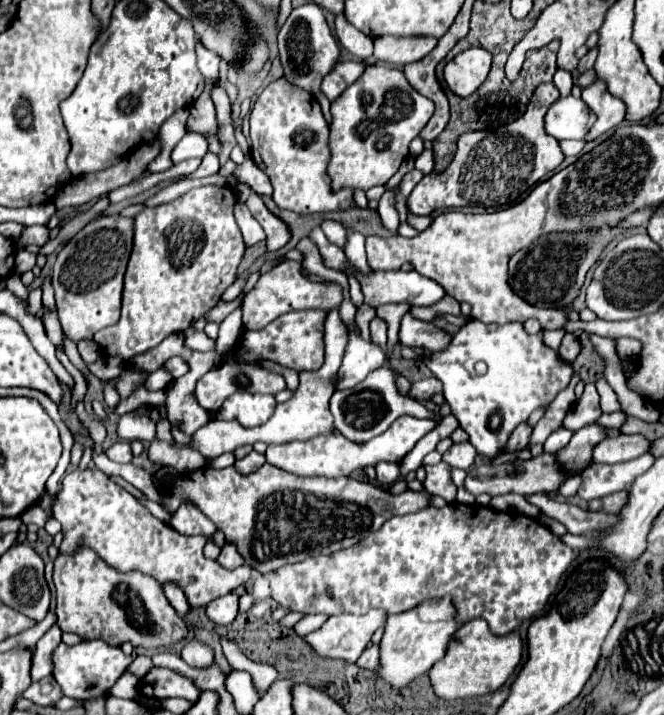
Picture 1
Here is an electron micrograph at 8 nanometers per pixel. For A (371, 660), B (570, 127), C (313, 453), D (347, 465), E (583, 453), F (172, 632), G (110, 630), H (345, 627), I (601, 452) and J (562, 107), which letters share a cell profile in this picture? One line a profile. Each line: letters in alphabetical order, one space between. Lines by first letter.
A
B J
C D
E
F G
H
I

